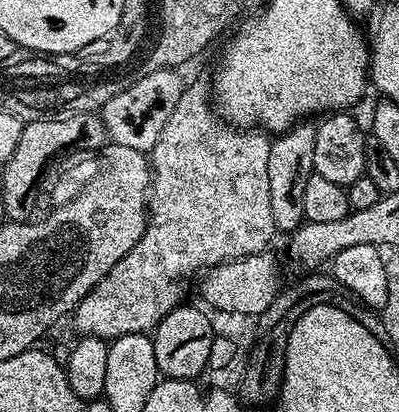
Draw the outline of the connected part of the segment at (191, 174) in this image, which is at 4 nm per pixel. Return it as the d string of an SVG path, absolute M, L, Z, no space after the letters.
M186 83L182 90L182 97L175 105L167 126L159 133L159 140L151 151L151 191L147 197L147 223L145 233L131 246L129 253L97 283L92 290L80 300L71 313L71 321L78 328L81 336L98 336L101 340L113 341L121 335L152 333L157 323L170 312L178 307L181 300L180 280L189 276L192 272L200 273L202 270L214 268L216 264L223 264L227 260L238 260L244 256L250 256L256 252L266 251L270 247L273 235L278 231L275 226L275 218L271 218L271 185L267 183L267 154L271 140L264 131L242 130L221 119L211 103L211 92L208 87L201 84Z

